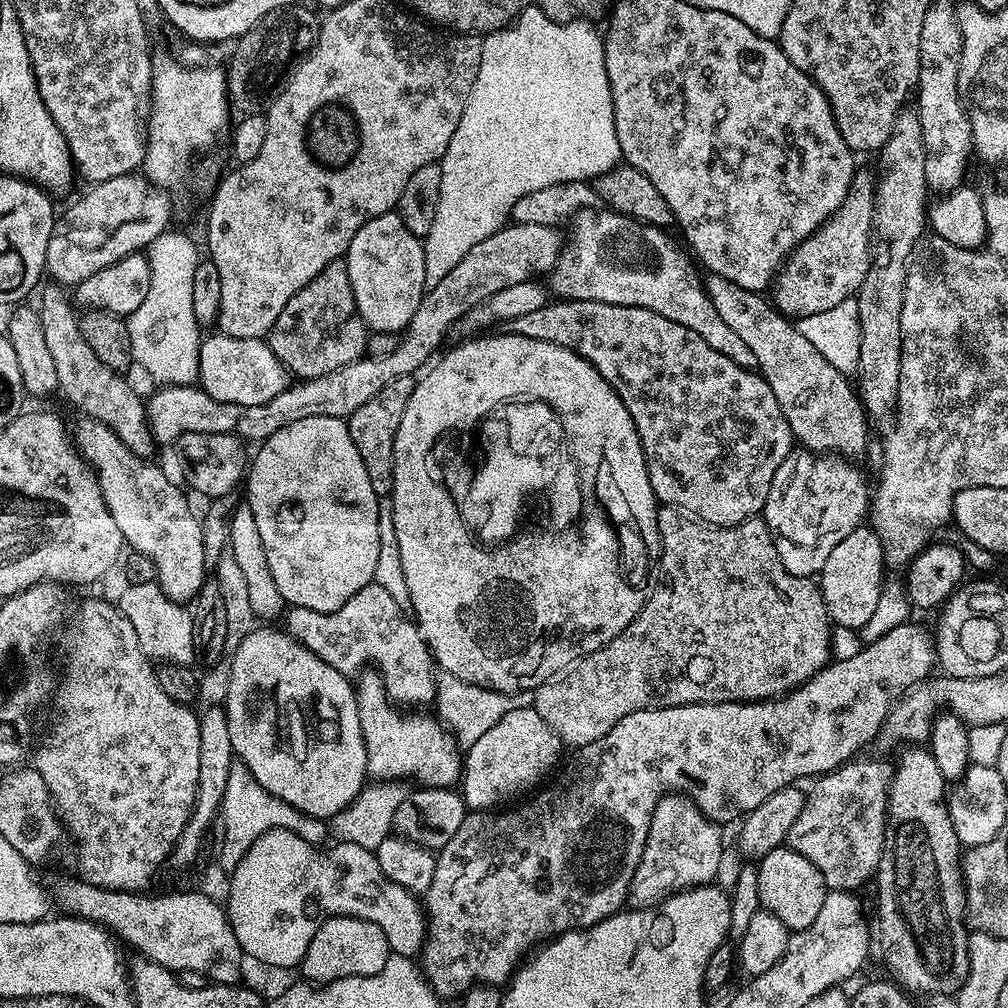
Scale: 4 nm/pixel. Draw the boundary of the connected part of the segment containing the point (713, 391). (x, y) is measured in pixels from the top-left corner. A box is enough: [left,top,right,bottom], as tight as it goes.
[510,299,794,528]

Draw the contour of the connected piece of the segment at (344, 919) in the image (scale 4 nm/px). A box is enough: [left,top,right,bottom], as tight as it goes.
[302,916,390,986]

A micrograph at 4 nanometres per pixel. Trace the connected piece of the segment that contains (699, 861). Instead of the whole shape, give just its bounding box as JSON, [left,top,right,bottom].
[627,794,726,908]

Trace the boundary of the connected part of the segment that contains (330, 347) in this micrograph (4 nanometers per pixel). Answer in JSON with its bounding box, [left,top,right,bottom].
[266,259,370,380]

